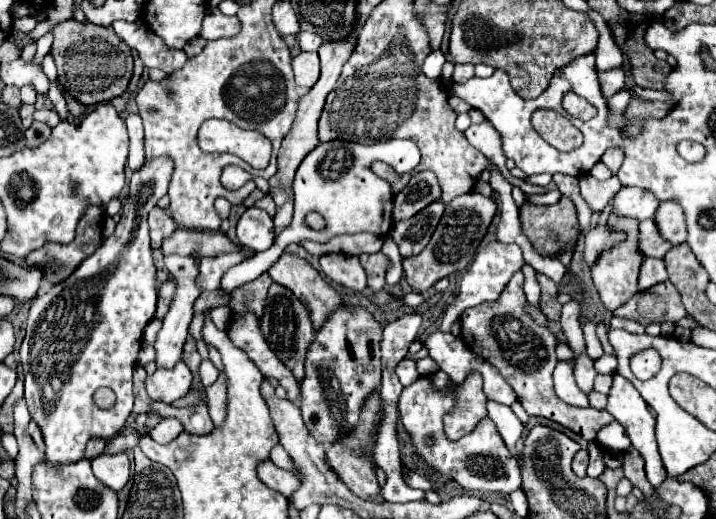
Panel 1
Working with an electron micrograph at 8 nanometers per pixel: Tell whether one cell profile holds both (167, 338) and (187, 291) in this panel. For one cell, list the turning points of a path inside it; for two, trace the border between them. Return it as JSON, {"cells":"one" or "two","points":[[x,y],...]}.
{"cells":"one","points":[[176,315]]}

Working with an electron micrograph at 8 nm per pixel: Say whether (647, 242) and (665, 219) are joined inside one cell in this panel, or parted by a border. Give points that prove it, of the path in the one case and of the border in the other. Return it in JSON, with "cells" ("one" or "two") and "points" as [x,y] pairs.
{"cells":"two","points":[[653,218],[654,223],[656,223],[656,225],[658,226],[658,231],[660,232],[660,235],[673,246]]}

